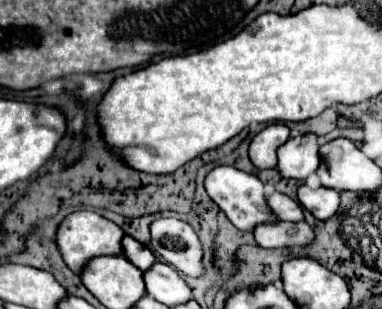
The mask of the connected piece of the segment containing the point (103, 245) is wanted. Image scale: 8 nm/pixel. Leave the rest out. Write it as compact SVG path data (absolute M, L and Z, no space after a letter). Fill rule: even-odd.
M73 212L69 214L63 224L59 226L57 232L57 244L59 250L63 254L65 264L75 272L81 274L81 266L85 266L85 262L89 262L89 258L97 258L97 256L121 256L121 240L123 240L125 232L111 220L99 216L97 212Z

